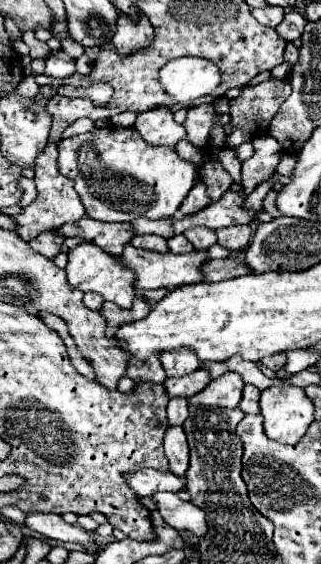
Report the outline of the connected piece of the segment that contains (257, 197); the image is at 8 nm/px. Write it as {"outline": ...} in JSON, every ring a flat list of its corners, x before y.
{"outline":[[272,173,268,181,264,181,262,185,258,185,252,193,244,195,244,209,252,209,254,213,262,213,262,201,264,201,264,197,268,195,268,191,274,185,276,185,276,179,274,179,274,173]]}

